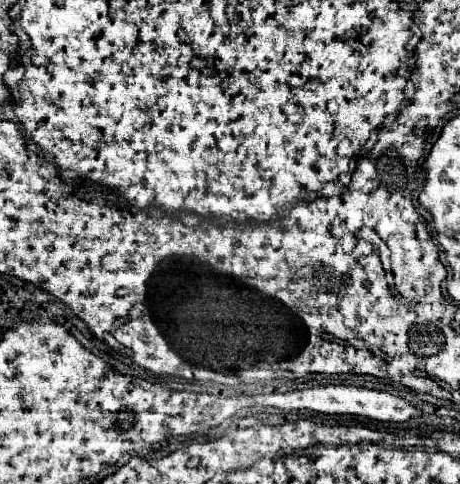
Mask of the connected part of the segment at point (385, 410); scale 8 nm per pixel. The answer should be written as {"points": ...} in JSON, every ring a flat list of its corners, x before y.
{"points":[[317,386,309,390,289,392,289,410,299,410,299,408,321,412,321,414,355,414,379,422,405,422,421,414,417,408,413,408,407,400,399,396,379,392,379,390,369,390,369,388,357,388,357,386]]}

